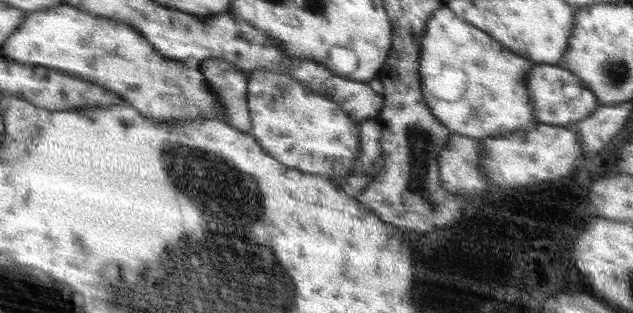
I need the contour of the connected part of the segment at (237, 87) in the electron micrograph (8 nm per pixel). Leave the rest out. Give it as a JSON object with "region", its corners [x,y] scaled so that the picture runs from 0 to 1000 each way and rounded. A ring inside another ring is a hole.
{"region":[[[333,182],[313,204],[313,224],[330,259],[338,297],[343,297],[351,342],[352,383],[371,412],[393,425],[397,374],[390,326],[390,246],[365,201]]]}

